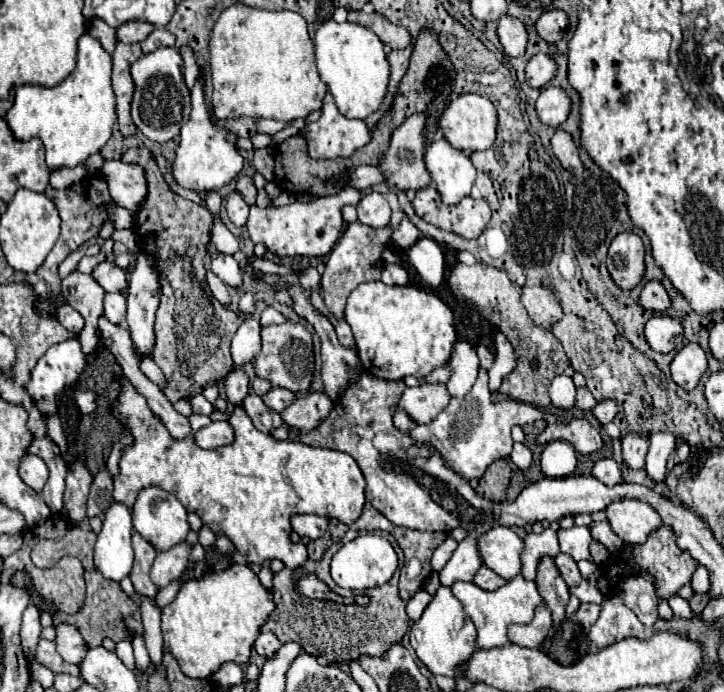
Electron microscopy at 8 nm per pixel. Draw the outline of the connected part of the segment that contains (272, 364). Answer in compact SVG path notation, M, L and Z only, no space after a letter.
M286 320L284 324L272 324L262 328L262 350L256 356L256 376L272 382L274 386L286 388L294 394L308 392L314 376L314 350L312 334L298 322Z

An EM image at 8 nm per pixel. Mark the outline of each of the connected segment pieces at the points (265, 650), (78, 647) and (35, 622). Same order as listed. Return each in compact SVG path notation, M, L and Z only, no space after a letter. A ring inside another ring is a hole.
M266 632L266 634L260 634L258 638L256 638L256 642L254 642L254 648L256 648L256 652L260 654L260 656L264 656L264 658L270 658L270 656L274 656L276 652L278 652L278 648L280 648L282 644L278 642L278 638L272 634L272 632Z
M60 624L56 628L56 648L60 656L70 664L80 664L88 650L80 632L70 624Z
M30 604L22 616L22 630L20 630L20 638L22 638L22 648L26 654L28 662L34 662L34 654L36 654L36 644L40 640L40 612L34 604Z

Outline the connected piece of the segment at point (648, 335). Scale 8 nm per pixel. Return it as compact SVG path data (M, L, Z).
M654 314L644 328L644 338L648 342L648 346L654 352L660 354L668 354L672 350L678 348L678 344L682 344L684 336L682 336L682 324L678 324L678 320L664 316L664 314Z

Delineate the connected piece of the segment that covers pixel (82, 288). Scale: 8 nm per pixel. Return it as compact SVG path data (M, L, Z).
M72 272L66 280L62 280L62 292L66 292L66 302L82 314L86 320L84 330L80 332L82 348L90 354L96 348L96 328L98 318L104 310L104 288L90 276L82 272Z

